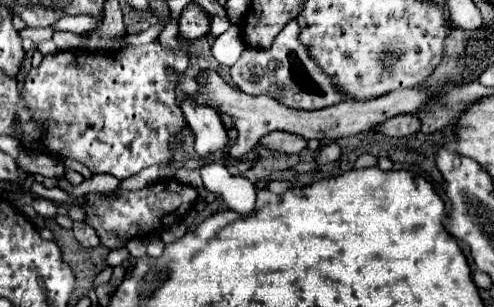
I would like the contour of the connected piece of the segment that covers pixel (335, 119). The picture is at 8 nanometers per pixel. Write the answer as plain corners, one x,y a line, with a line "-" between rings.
204,69
200,71
202,81
198,81
198,91
194,95
190,95
198,105
208,105
220,113
226,113
234,119
234,125
238,129
238,139
230,145
228,151
228,159
242,159
246,153
250,153
256,143
260,141
260,137
264,137
270,131
290,131
296,135
302,135
306,139
320,139
320,141
336,141
340,137
348,137
348,135
358,135
362,131
370,131
372,127
382,125
384,121
402,115
402,113
418,113
420,109
424,109
432,99
448,93
450,89
456,87
456,83
448,81
444,87
440,89
408,89
408,91
392,91
392,95
384,95
382,99
370,99
368,103
356,103
356,101
342,101
334,107
324,107
318,111
296,111
296,109
288,109
280,103
276,103
276,99
272,97
252,97
246,95
240,89
234,89
232,85
228,85
216,71
212,69

